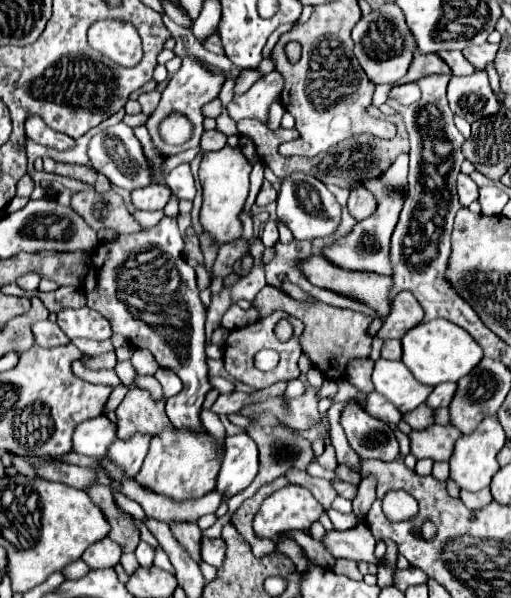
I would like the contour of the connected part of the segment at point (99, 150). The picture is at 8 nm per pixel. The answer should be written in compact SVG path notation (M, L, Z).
M120 122L116 126L110 126L104 132L96 134L88 144L88 158L94 166L94 170L106 174L114 186L120 186L128 192L134 192L136 188L142 188L142 186L150 184L150 168L148 168L146 156L142 154L140 142L134 136L132 128L126 126L124 122Z

